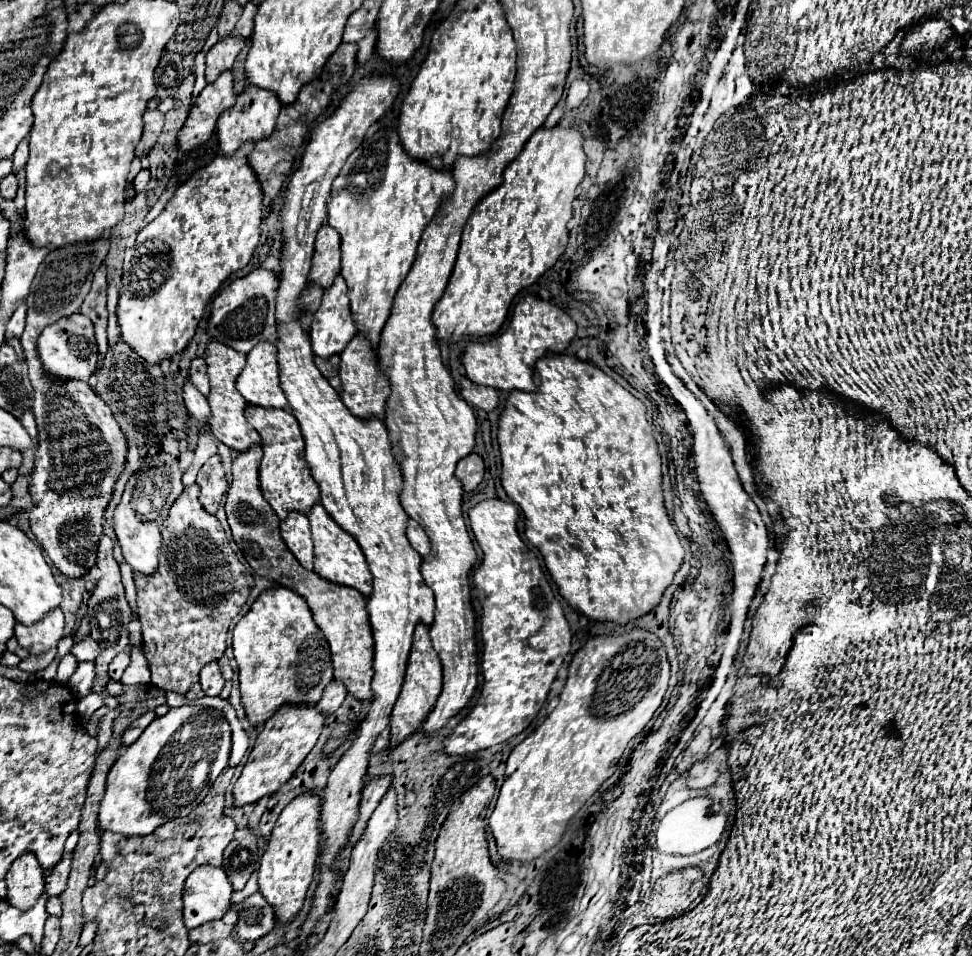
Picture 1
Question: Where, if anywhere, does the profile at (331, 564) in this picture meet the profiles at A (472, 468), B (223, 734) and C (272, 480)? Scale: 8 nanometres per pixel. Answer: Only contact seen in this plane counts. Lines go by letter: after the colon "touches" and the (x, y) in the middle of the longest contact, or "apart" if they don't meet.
A: apart
B: apart
C: touches (312, 507)

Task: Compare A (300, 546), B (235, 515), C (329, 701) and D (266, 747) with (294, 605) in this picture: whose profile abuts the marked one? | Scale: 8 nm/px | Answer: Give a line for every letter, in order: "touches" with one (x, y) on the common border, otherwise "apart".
A: apart
B: touches (314, 623)
C: touches (323, 692)
D: touches (281, 708)

